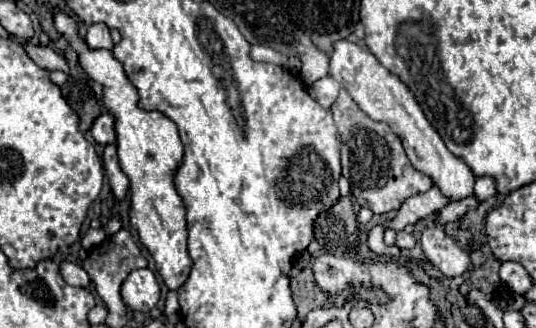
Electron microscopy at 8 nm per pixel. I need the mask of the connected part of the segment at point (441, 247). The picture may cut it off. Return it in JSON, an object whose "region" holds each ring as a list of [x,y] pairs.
{"region":[[[443,227],[425,229],[421,235],[421,247],[427,259],[445,275],[459,277],[471,269],[471,253],[445,233]]]}

